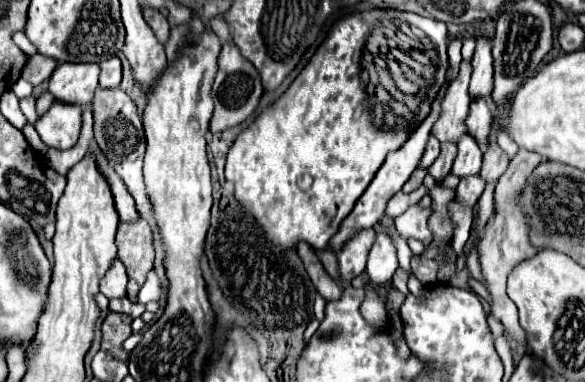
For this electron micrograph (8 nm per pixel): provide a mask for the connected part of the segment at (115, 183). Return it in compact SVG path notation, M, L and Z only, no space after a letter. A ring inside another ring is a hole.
M94 146L94 154L96 154L96 160L98 160L98 166L102 170L102 174L108 178L110 182L110 188L112 188L112 194L114 194L114 200L116 200L116 210L120 214L120 220L122 222L132 222L138 218L138 212L136 212L136 206L134 206L134 198L130 196L126 184L122 182L122 178L114 172L114 168L108 164L108 160L102 156L100 148Z

